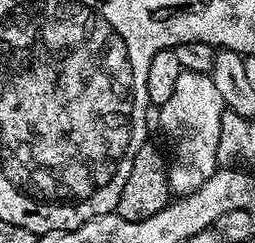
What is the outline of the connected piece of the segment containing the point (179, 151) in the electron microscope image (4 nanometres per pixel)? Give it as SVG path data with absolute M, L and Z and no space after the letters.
M182 71L174 79L174 91L170 99L159 106L160 125L172 144L172 157L168 161L168 188L173 194L192 193L218 168L218 135L225 107L222 94L214 88L214 79L206 73Z

